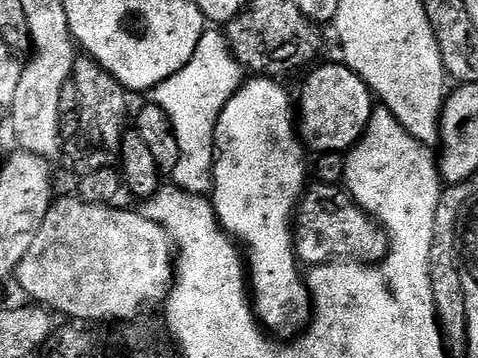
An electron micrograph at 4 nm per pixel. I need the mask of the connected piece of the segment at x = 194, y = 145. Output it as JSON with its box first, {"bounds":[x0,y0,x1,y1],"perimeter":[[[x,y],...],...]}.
{"bounds":[151,28,246,196],"perimeter":[[[208,28],[202,40],[198,40],[198,48],[194,48],[190,64],[151,91],[151,101],[166,114],[176,137],[178,160],[170,172],[170,178],[180,190],[201,196],[211,191],[214,161],[212,133],[222,108],[226,108],[228,101],[237,94],[245,78],[246,71],[233,57],[225,35],[219,29]]]}

